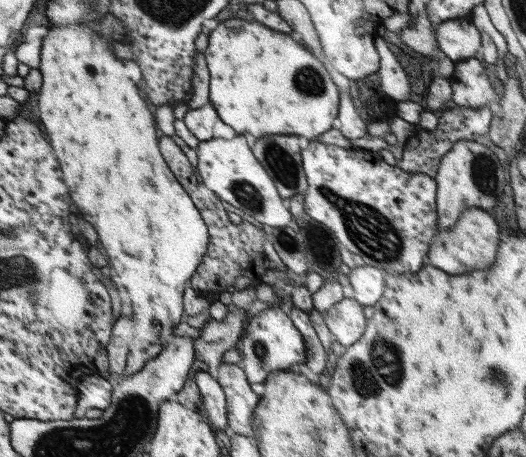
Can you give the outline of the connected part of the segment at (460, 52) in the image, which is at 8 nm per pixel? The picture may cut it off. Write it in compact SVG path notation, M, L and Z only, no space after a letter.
M452 19L437 25L440 50L454 62L475 57L483 39L471 19Z

